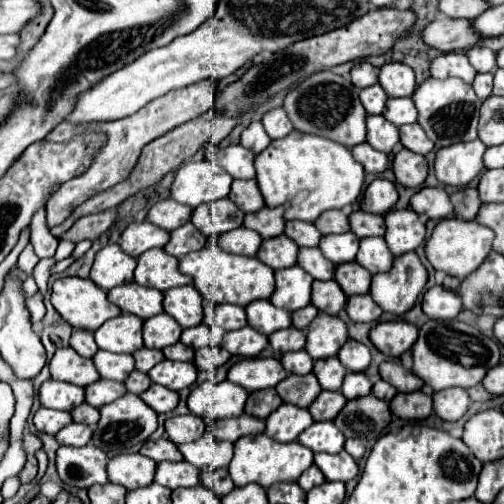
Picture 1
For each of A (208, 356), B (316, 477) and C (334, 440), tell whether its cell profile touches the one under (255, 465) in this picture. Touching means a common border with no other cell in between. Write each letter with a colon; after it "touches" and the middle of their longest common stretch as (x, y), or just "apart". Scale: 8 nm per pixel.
A: apart
B: touches (304, 471)
C: touches (305, 446)

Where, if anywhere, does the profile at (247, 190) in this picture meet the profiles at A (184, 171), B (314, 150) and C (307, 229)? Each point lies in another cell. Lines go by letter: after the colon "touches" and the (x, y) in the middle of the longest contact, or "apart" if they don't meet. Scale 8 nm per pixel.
A: touches (229, 188)
B: touches (260, 191)
C: apart

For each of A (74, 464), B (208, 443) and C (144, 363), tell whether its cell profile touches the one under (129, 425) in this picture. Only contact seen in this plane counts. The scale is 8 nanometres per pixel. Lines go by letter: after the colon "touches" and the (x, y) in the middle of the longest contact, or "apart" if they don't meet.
A: touches (98, 447)
B: apart
C: apart

